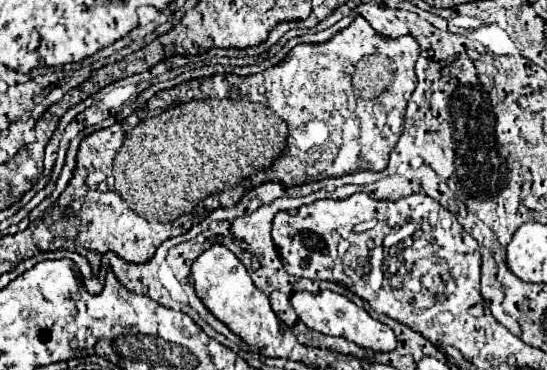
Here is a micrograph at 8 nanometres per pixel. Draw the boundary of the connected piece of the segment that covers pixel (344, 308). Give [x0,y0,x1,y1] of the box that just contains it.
[292,291,397,353]

